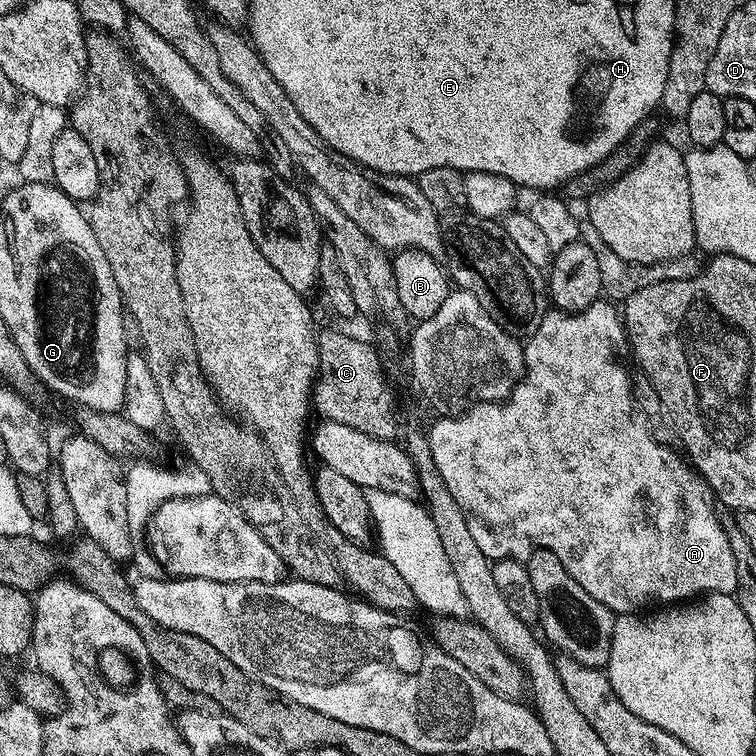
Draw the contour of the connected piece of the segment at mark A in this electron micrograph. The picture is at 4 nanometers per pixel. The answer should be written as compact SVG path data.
M607 299L595 300L586 310L571 314L559 310L545 311L538 330L523 345L524 375L506 400L473 404L468 411L458 416L433 419L432 429L429 427L426 435L430 442L430 454L434 454L434 466L438 466L438 474L442 474L446 490L450 490L454 502L458 502L463 510L466 526L470 526L474 542L489 560L495 562L520 558L531 548L550 550L562 558L562 566L570 570L570 578L574 578L574 582L578 582L578 586L582 586L590 598L598 598L598 602L602 602L602 606L614 614L636 614L649 606L672 606L677 602L691 601L701 594L735 593L738 570L734 566L734 550L730 548L730 538L721 524L721 517L712 509L712 489L679 451L676 453L674 449L659 444L640 421L633 377L628 377L627 370L616 357L616 347L623 345L625 340L621 313L617 305Z

